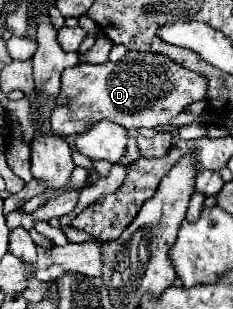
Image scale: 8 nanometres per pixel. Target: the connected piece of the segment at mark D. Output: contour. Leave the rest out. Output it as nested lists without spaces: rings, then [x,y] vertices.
[[[127,51],[117,63],[79,63],[63,71],[61,93],[51,115],[51,133],[63,137],[79,135],[89,131],[101,119],[109,119],[125,129],[163,127],[183,113],[187,105],[203,101],[205,95],[207,83],[203,75],[185,71],[185,67],[173,63],[167,55]]]

